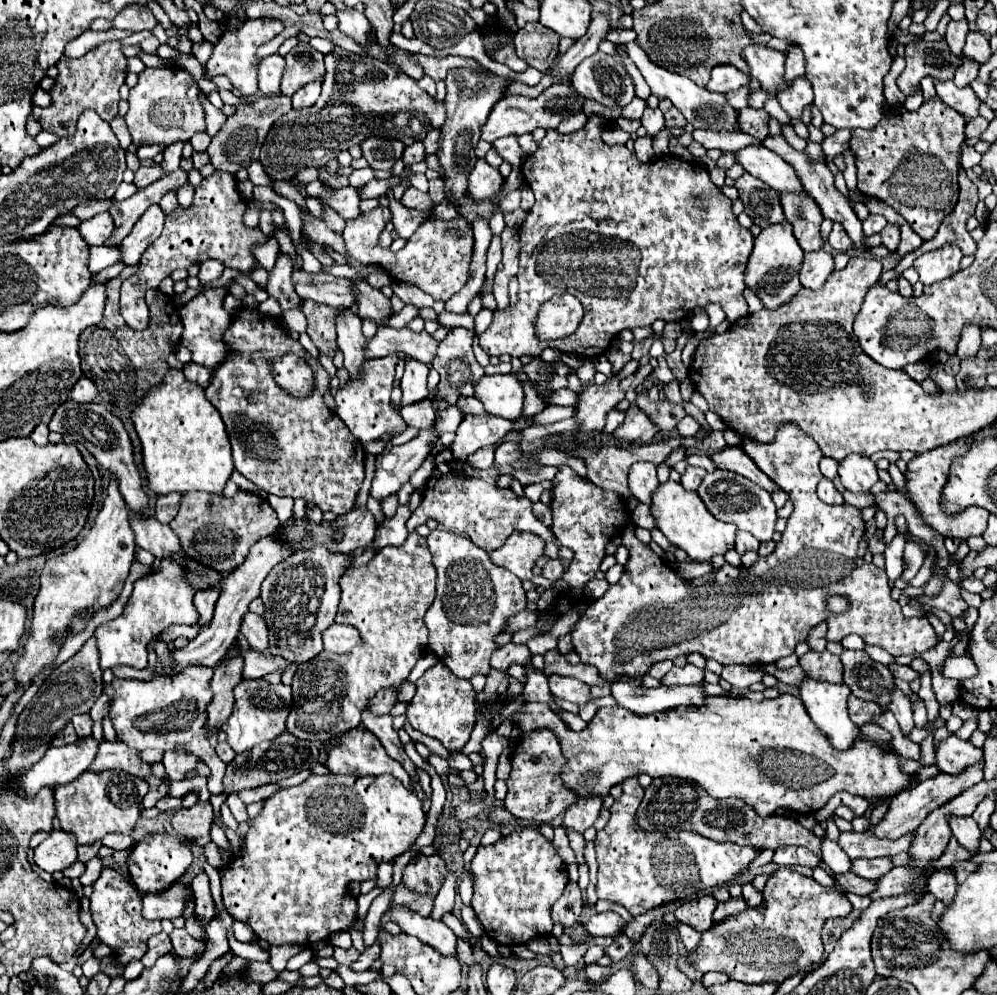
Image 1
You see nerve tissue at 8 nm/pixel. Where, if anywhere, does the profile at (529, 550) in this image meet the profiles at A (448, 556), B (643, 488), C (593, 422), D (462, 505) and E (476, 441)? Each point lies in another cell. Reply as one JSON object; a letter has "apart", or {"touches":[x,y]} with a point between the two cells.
{"A":{"touches":[503,567]},"B":"apart","C":"apart","D":{"touches":[519,530]},"E":"apart"}

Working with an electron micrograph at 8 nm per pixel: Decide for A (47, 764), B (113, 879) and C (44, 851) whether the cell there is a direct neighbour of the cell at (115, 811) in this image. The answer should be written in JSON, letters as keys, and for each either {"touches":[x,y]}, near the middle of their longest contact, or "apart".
{"A":{"touches":[73,780]},"B":"apart","C":{"touches":[72,834]}}

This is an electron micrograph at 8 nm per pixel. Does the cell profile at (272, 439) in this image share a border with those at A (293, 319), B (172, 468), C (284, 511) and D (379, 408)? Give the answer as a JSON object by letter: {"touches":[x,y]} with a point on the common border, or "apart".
{"A":{"touches":[283,323]},"B":{"touches":[223,423]},"C":{"touches":[279,496]},"D":{"touches":[347,427]}}

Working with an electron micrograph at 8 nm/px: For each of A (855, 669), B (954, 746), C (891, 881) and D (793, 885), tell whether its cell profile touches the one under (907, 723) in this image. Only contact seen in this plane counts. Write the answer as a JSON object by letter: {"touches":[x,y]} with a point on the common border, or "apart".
{"A":{"touches":[889,696]},"B":"apart","C":"apart","D":"apart"}

